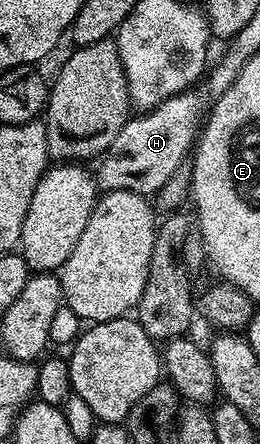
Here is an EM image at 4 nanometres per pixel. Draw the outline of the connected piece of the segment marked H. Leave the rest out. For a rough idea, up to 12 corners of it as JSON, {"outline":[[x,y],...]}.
{"outline":[[202,99],[127,119],[97,164],[103,192],[150,197],[191,154]]}

